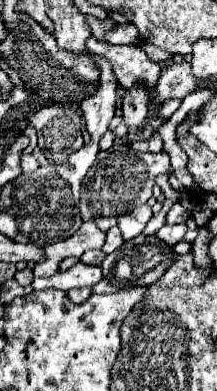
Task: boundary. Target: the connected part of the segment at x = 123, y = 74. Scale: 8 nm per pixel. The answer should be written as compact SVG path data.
M94 36L88 38L86 46L92 54L104 56L114 66L118 84L124 90L130 90L140 84L146 88L150 98L154 98L158 82L158 64L150 60L140 46L114 46L108 42L98 42Z

